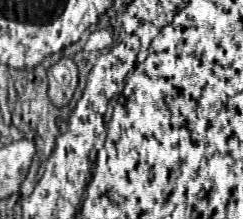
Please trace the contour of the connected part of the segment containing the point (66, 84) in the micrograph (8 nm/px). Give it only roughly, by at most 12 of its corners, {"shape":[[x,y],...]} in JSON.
{"shape":[[61,57],[49,67],[49,99],[65,107],[77,87],[77,67]]}

